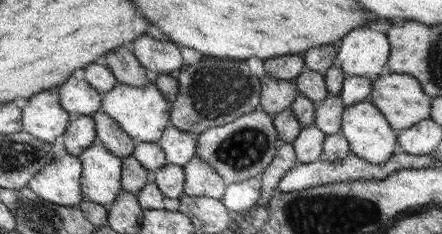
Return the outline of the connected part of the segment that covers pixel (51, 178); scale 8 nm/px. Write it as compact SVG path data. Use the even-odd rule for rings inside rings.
M67 153L45 165L27 187L50 203L66 207L78 206L85 199L82 173L82 158Z

